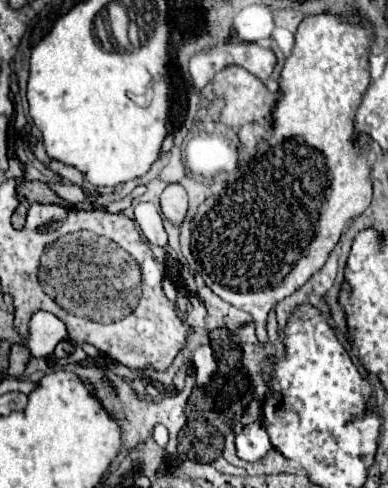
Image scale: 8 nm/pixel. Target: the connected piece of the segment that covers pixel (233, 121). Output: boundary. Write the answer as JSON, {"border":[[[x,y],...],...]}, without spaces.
{"border":[[[229,66],[225,70],[221,70],[215,78],[213,78],[213,86],[217,96],[225,98],[225,108],[221,112],[221,122],[231,126],[231,128],[239,128],[239,126],[247,126],[257,122],[259,126],[263,126],[267,132],[271,132],[271,124],[273,124],[273,108],[277,106],[277,100],[281,98],[281,92],[271,92],[261,80],[257,80],[257,76],[253,76],[251,72],[239,68],[239,66]]]}

